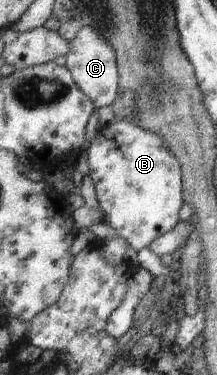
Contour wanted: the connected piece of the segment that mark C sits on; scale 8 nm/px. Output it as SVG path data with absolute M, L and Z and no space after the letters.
M86 23L70 41L71 52L68 52L64 66L71 71L71 76L78 83L79 88L91 98L97 109L112 106L118 96L120 82L115 48L105 35L93 25Z

